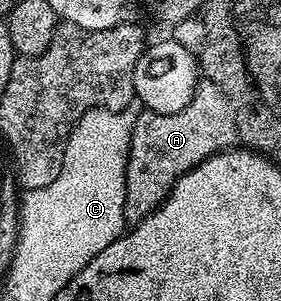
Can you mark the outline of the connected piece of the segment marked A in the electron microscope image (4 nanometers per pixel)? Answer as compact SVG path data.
M198 81L193 99L181 112L160 115L142 109L135 120L129 145L129 159L125 172L123 216L126 223L136 224L165 203L173 186L187 172L191 172L212 154L222 154L238 145L237 121L227 96L214 82Z

